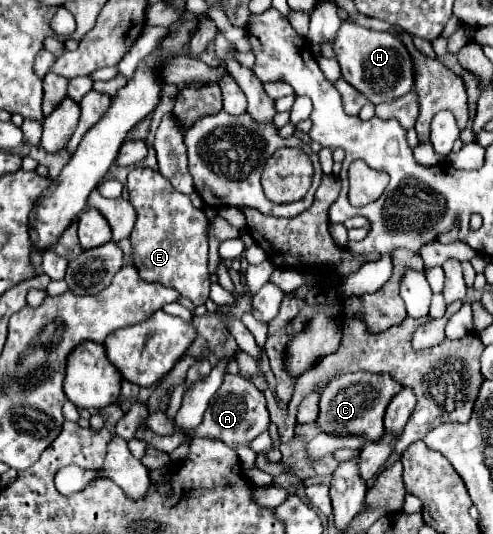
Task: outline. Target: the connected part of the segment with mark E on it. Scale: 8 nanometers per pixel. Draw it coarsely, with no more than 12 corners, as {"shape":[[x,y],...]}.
{"shape":[[154,170],[128,174],[138,276],[208,300],[204,210]]}

